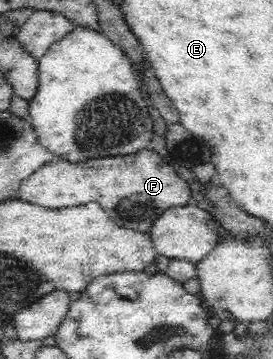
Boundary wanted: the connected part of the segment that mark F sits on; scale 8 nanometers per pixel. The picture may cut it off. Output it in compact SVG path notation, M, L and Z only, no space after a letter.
M146 148L126 156L96 157L77 163L59 159L56 164L44 164L21 182L16 195L18 199L44 206L44 208L68 208L72 204L98 202L106 210L106 214L112 218L114 224L120 224L122 228L148 233L153 222L166 209L193 203L190 193L190 187L178 175L177 167L155 151Z

